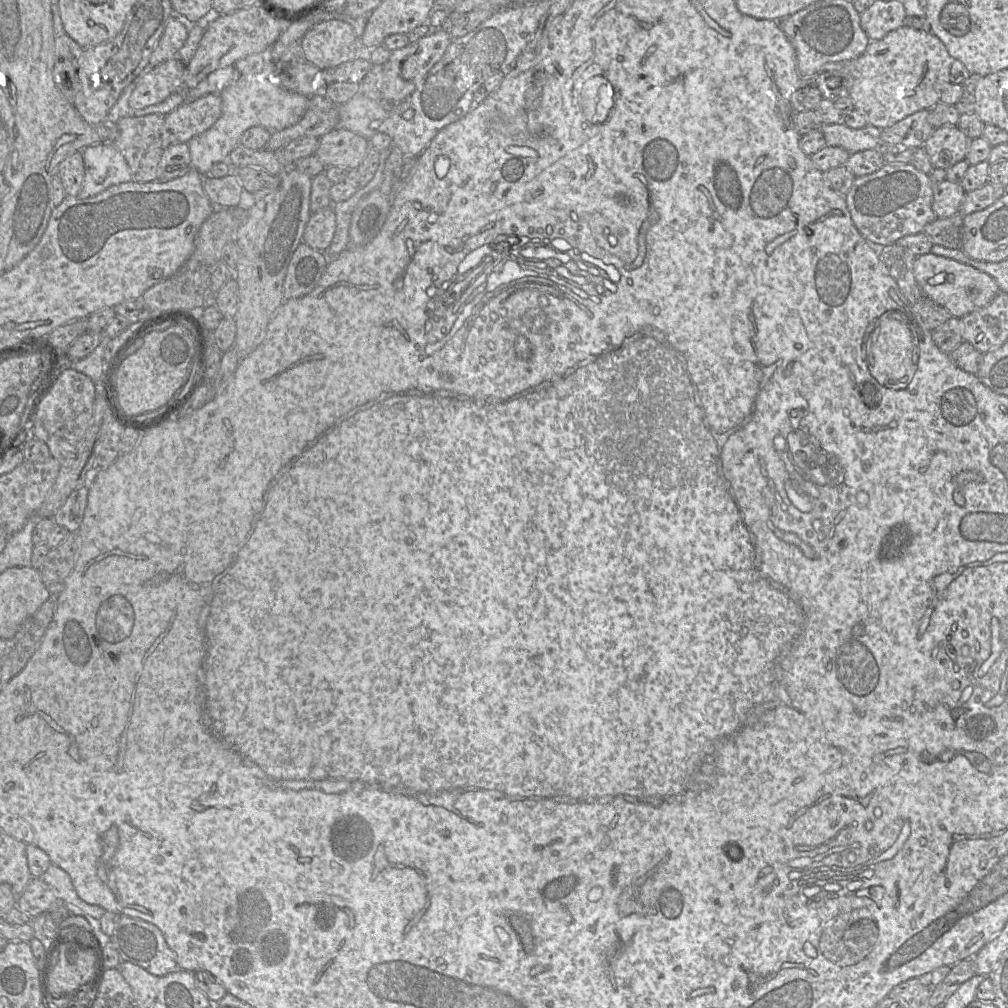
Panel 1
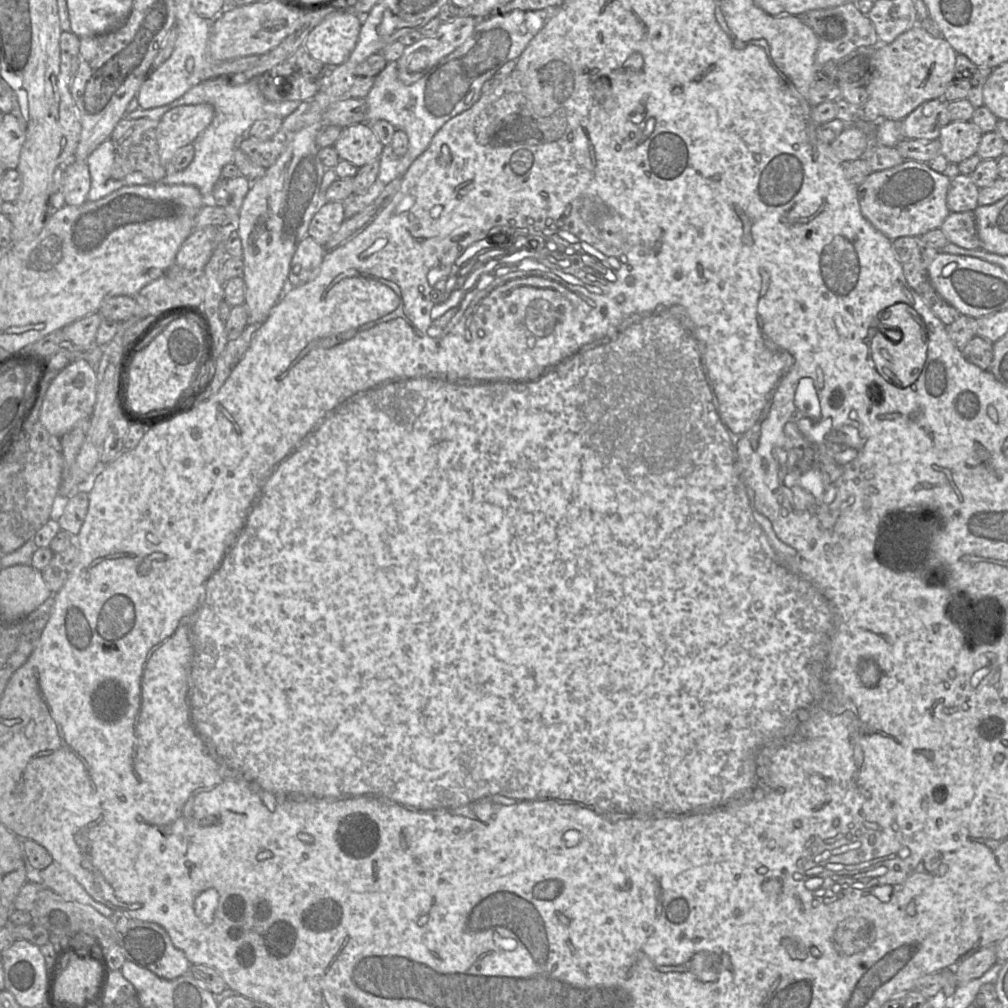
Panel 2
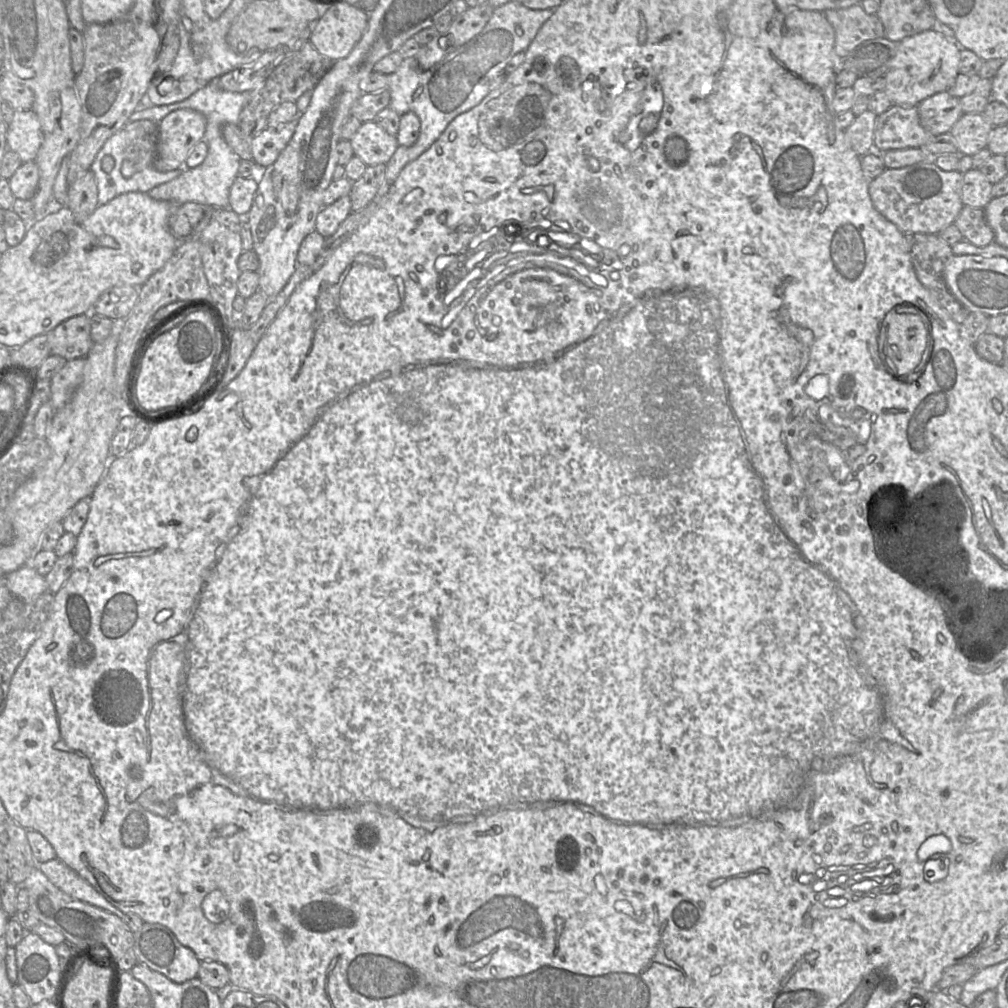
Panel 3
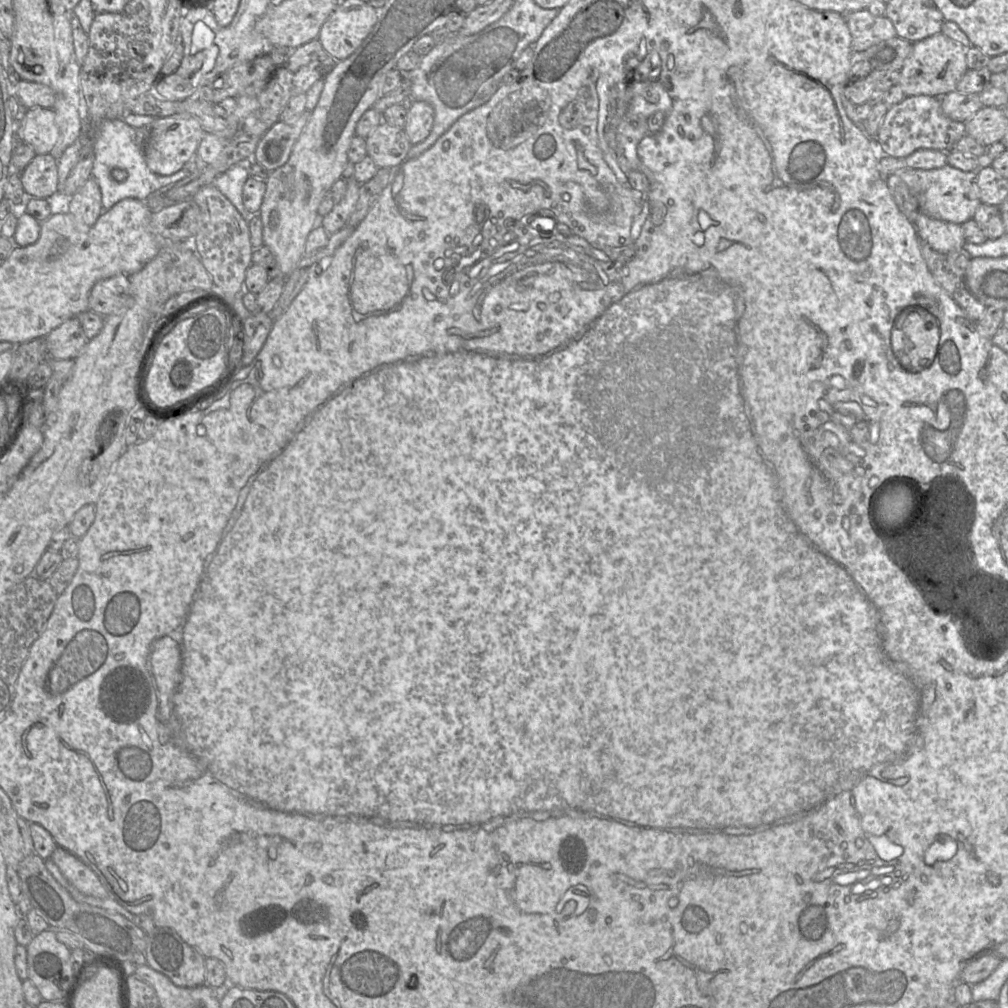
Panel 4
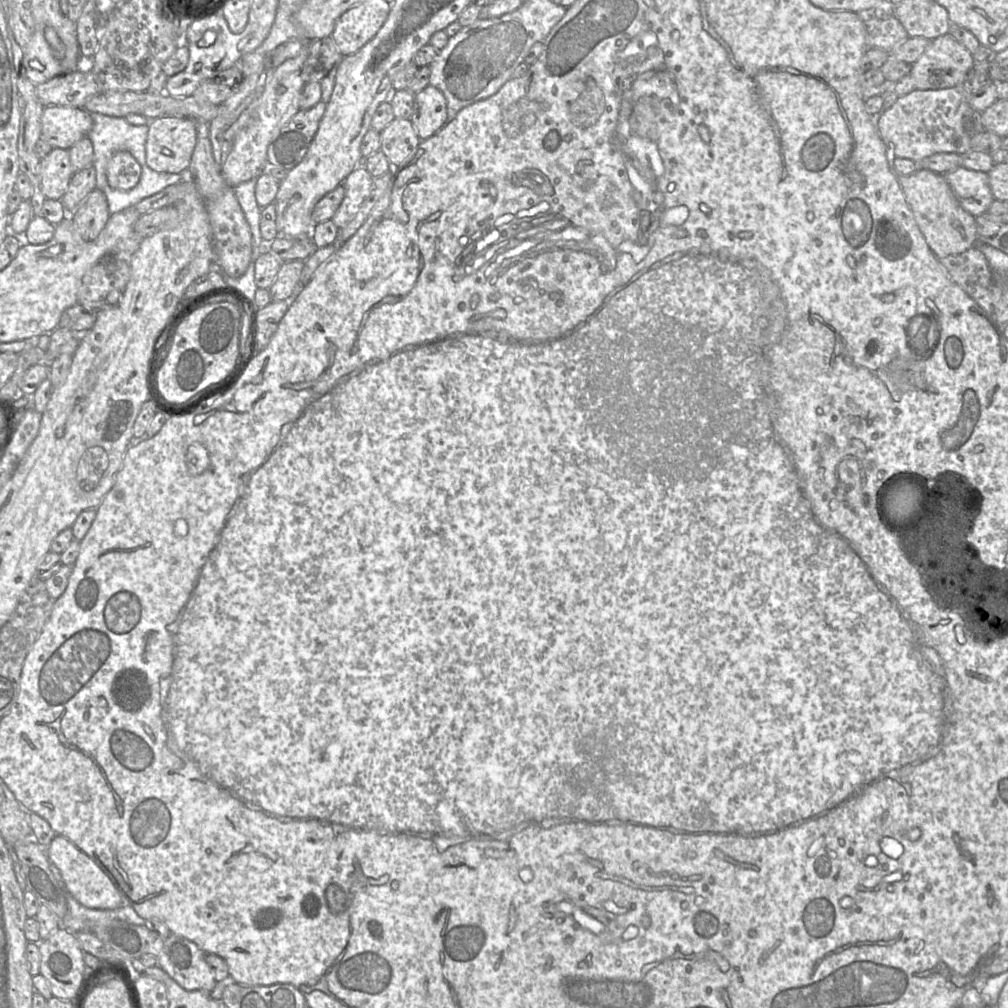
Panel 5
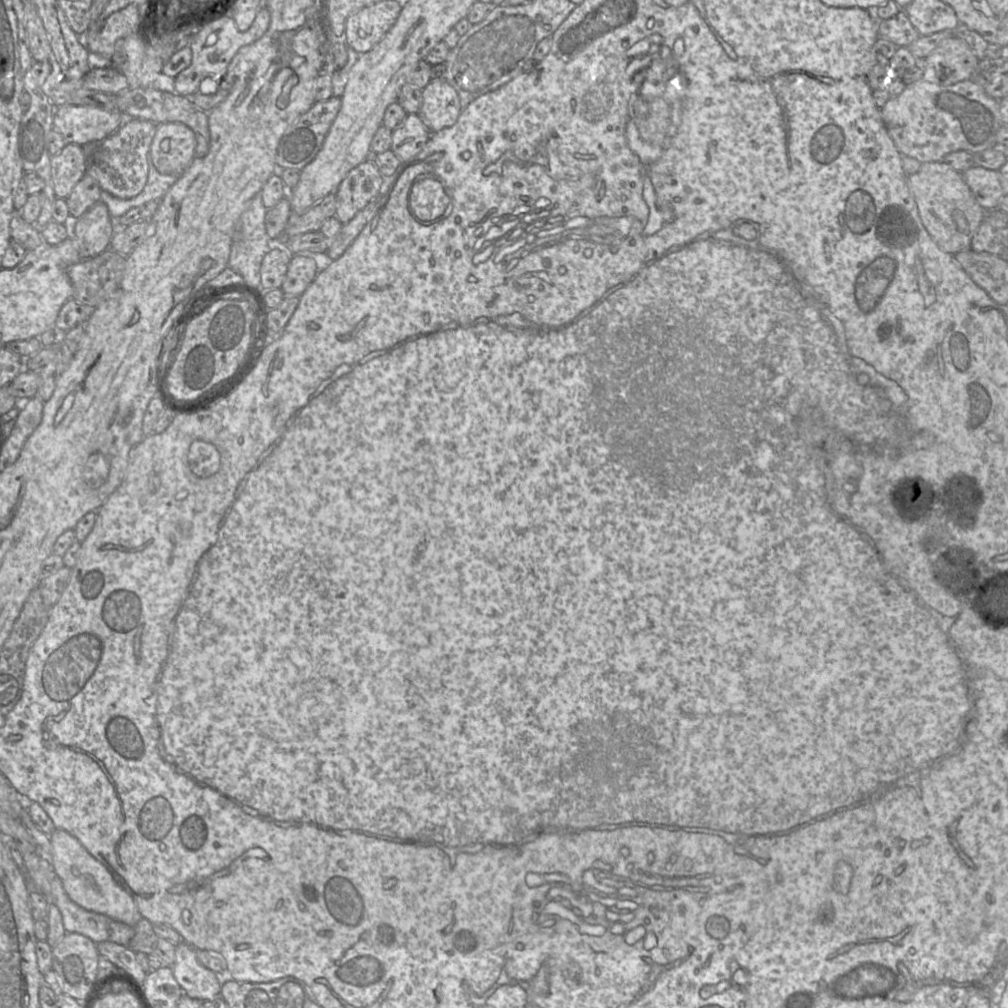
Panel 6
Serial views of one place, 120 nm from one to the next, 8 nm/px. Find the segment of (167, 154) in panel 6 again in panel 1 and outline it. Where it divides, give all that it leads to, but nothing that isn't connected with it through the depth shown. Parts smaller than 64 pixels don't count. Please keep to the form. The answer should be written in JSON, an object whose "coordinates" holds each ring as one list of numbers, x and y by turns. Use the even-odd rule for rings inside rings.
{"coordinates":[[216,93,186,101,165,115,161,133,163,149,177,143,188,143,205,132,219,119,221,111,222,99]]}

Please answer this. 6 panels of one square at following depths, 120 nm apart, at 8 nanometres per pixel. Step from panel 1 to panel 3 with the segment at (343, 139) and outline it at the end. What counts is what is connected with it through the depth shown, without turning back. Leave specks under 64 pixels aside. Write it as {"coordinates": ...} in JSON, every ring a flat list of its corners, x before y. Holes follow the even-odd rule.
{"coordinates":[[374,121,363,122,350,139,354,156,367,166,386,164,395,153,398,142]]}

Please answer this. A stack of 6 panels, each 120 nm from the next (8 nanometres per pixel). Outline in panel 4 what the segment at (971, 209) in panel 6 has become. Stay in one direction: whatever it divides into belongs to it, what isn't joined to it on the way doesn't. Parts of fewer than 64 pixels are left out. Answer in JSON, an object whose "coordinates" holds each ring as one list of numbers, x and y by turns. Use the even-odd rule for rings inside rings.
{"coordinates":[[919,213,913,222,921,241,941,253,962,250,966,240,961,224,947,222]]}

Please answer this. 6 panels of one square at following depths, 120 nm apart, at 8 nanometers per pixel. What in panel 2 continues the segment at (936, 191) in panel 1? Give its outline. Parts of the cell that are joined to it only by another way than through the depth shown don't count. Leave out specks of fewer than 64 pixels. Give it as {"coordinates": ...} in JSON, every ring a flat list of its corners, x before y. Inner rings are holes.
{"coordinates":[[959,174,952,178,946,199,949,211,974,211,979,205,979,190,970,175]]}

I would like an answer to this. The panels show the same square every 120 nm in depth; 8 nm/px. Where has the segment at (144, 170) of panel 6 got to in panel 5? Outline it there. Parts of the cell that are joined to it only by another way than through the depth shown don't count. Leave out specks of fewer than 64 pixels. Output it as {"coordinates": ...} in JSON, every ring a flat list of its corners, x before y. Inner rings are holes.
{"coordinates":[[128,151,116,152,107,164,107,180,114,189,129,190,141,176,141,166]]}

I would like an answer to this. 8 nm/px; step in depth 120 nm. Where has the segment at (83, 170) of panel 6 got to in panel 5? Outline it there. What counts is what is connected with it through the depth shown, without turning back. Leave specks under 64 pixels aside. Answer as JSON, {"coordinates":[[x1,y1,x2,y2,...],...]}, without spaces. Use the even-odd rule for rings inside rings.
{"coordinates":[[53,148,40,161,40,186,45,197,60,200,74,173,69,149]]}

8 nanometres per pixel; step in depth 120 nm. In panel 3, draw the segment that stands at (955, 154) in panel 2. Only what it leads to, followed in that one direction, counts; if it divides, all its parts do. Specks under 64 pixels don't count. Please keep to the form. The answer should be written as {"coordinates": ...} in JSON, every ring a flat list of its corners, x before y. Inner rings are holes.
{"coordinates":[[967,113,954,123,950,133,955,138,956,147,960,155,974,155,987,147,990,133,994,126,983,116,982,113]]}

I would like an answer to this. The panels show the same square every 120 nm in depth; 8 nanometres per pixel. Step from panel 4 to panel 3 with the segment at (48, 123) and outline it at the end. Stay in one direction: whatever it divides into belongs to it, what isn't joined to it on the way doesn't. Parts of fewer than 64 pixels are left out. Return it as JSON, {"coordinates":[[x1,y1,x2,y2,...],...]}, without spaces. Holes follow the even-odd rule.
{"coordinates":[[33,110,14,112,6,135,7,148,16,152,22,163,35,161,42,138,41,124]]}

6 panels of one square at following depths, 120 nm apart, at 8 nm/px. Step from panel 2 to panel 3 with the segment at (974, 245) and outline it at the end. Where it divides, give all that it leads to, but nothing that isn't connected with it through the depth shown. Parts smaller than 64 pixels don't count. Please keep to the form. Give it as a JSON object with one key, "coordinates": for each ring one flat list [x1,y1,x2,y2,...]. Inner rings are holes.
{"coordinates":[[964,206,953,224,962,233,963,240,976,246,986,246,994,241,995,233,983,208]]}

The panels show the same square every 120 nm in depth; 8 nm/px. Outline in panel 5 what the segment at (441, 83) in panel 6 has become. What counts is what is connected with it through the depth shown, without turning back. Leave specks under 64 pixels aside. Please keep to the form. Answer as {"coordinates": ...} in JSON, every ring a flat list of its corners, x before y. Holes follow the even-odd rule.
{"coordinates":[[430,85,416,93,410,120,422,141,436,134,448,121,443,93]]}

